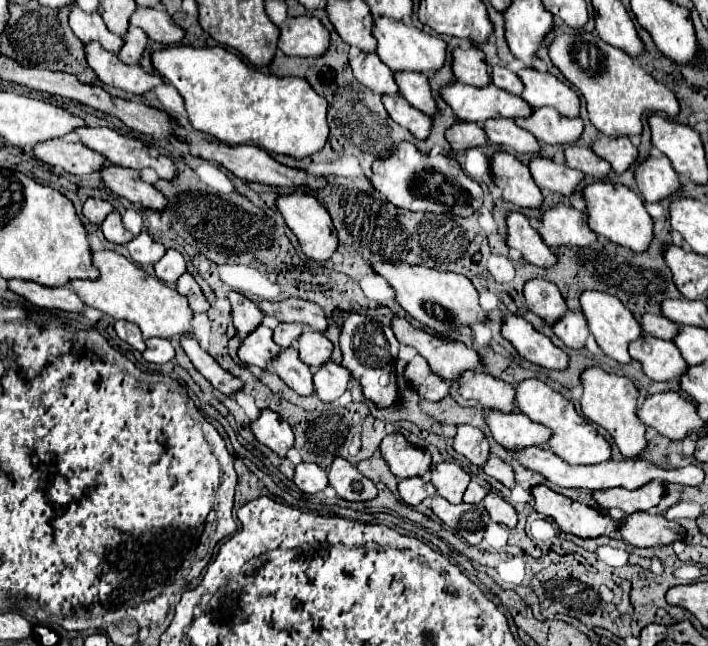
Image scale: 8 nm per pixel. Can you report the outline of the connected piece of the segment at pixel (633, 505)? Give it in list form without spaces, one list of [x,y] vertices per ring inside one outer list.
[[[650,482],[650,486],[644,486],[642,490],[614,488],[614,490],[598,490],[598,492],[594,492],[594,500],[602,508],[606,508],[606,510],[618,508],[624,514],[646,512],[646,510],[658,506],[662,496],[664,496],[664,484],[662,482]]]

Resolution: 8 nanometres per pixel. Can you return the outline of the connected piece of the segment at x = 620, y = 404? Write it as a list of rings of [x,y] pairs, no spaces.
[[[590,366],[580,374],[580,382],[584,388],[584,394],[580,398],[582,414],[590,422],[606,428],[624,456],[640,456],[640,452],[646,448],[646,438],[644,438],[644,424],[636,416],[638,390],[632,384],[632,380],[618,374],[608,374],[598,366]]]

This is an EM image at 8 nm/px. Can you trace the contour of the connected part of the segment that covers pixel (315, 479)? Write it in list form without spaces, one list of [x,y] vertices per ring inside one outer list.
[[[298,464],[294,474],[296,486],[306,494],[316,494],[328,486],[328,474],[318,464]]]

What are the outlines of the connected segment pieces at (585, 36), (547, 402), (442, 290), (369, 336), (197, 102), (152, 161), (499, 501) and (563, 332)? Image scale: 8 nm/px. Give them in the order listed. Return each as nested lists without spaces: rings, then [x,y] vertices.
[[[582,28],[562,32],[550,42],[548,56],[564,78],[580,90],[586,100],[590,122],[606,136],[640,134],[644,114],[662,112],[666,116],[676,116],[680,110],[670,88],[656,82],[632,56],[610,46],[596,32],[586,32]]]
[[[530,378],[516,386],[516,408],[522,414],[526,414],[530,420],[550,426],[552,440],[550,440],[548,448],[554,450],[554,454],[558,454],[562,460],[566,460],[570,464],[600,464],[600,462],[610,460],[612,448],[606,442],[606,438],[602,434],[598,434],[594,424],[590,424],[586,418],[578,416],[574,404],[570,400],[566,400],[560,392],[552,390],[542,380]]]
[[[372,260],[372,270],[378,272],[396,292],[396,302],[418,322],[428,326],[430,330],[438,334],[448,334],[450,330],[456,330],[458,326],[482,322],[486,318],[484,310],[478,304],[478,290],[472,286],[472,282],[454,272],[440,272],[426,266],[412,266],[412,264],[392,264],[384,260]]]
[[[334,312],[334,318],[344,318],[342,334],[340,334],[340,348],[344,356],[342,366],[350,368],[354,378],[360,380],[364,396],[370,402],[374,402],[378,408],[394,406],[396,400],[400,400],[398,382],[396,382],[396,358],[398,358],[400,342],[396,340],[392,328],[380,324],[370,316],[360,316],[354,312],[352,314]]]
[[[184,44],[168,46],[162,50],[154,50],[150,54],[154,70],[166,78],[184,98],[184,108],[188,112],[190,124],[220,142],[226,144],[256,144],[268,152],[288,154],[294,158],[306,158],[324,148],[328,138],[328,122],[326,108],[328,102],[314,92],[314,88],[298,76],[278,78],[272,74],[262,74],[252,66],[246,66],[234,52],[214,46],[214,48],[192,48]]]
[[[78,128],[74,134],[80,138],[82,144],[86,144],[92,150],[98,150],[100,154],[106,154],[112,164],[124,166],[124,168],[152,168],[162,180],[174,180],[178,176],[176,164],[162,156],[156,148],[146,146],[138,138],[122,136],[110,128]]]
[[[488,494],[488,496],[484,498],[484,506],[486,506],[486,510],[488,510],[488,514],[490,514],[490,518],[492,518],[494,522],[506,524],[508,528],[514,528],[514,526],[518,524],[518,514],[516,514],[514,506],[508,504],[502,496],[498,496],[498,494]]]
[[[566,310],[562,318],[552,326],[552,330],[568,348],[574,348],[574,350],[582,348],[590,334],[586,318],[574,310]]]

